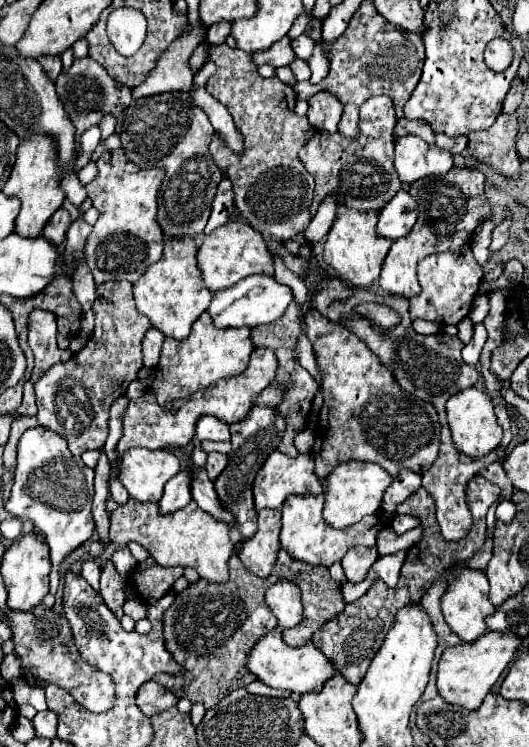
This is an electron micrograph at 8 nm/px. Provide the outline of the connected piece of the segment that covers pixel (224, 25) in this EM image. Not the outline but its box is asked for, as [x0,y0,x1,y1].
[207,22,231,44]

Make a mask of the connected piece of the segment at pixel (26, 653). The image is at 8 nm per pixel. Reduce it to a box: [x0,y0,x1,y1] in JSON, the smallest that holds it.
[5,604,115,712]

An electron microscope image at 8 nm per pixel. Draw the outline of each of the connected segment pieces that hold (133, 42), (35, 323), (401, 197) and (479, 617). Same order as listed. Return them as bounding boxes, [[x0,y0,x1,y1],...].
[[107,10,147,54],[28,310,73,376],[377,190,417,238],[441,564,495,642]]

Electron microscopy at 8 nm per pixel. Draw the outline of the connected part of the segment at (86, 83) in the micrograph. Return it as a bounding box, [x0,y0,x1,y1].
[55,56,133,146]

